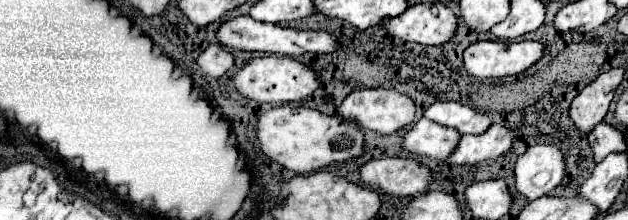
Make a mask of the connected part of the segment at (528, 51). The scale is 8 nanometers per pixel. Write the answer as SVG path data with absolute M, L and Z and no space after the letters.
M476 42L464 52L468 74L478 78L502 78L528 70L546 52L540 42Z

